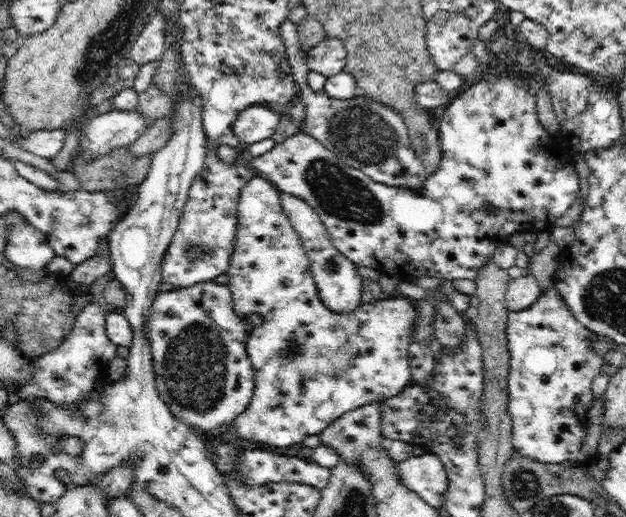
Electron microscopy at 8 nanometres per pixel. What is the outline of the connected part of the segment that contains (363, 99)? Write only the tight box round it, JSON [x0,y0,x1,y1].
[279,18,429,189]

